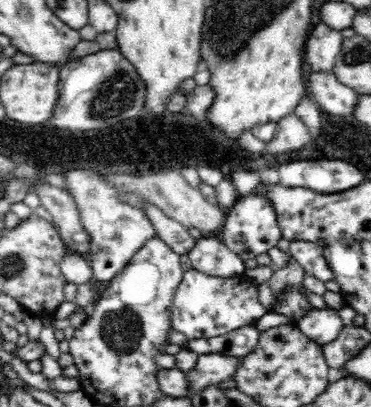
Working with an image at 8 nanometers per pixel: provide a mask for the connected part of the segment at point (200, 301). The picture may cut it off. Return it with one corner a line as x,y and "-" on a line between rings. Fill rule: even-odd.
193,267
192,270
183,271
183,279
177,285
169,307
172,330
189,339
209,339
254,325
259,317
268,312
259,301
257,292
257,287
244,277
217,277
201,273

